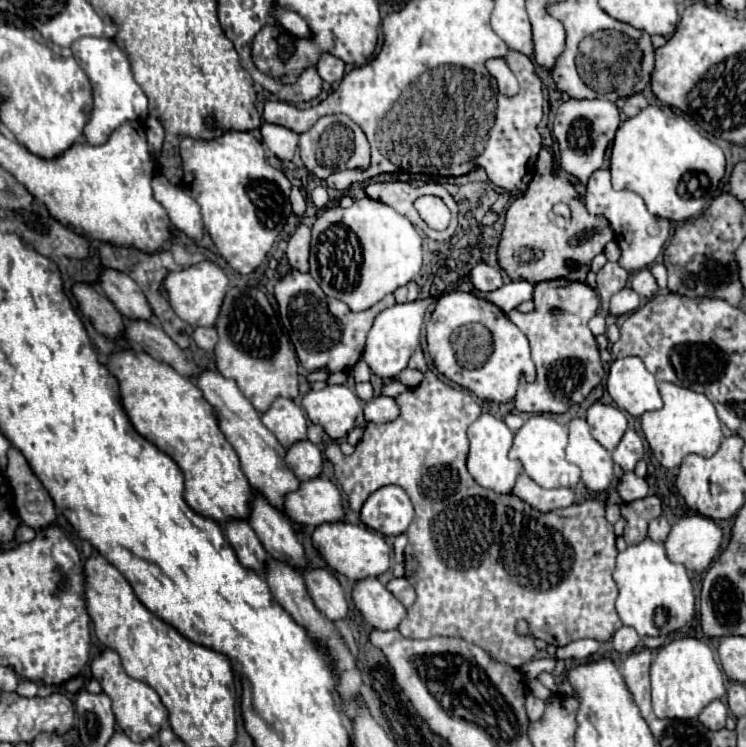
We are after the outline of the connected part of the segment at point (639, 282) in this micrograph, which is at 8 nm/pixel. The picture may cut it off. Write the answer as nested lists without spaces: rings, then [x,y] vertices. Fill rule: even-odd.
[[[648,268],[640,270],[634,274],[632,278],[632,290],[640,296],[640,298],[654,298],[658,294],[658,286],[656,286],[656,280],[654,276],[650,274]]]

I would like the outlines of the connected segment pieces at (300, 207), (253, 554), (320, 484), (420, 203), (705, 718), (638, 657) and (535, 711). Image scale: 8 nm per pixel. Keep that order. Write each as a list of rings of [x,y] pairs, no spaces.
[[[293,186],[288,197],[292,206],[292,212],[301,217],[306,211],[306,198],[301,189]]]
[[[232,520],[224,526],[224,530],[226,530],[226,536],[228,536],[230,544],[234,546],[242,566],[246,566],[248,570],[254,570],[256,574],[264,574],[268,554],[266,554],[262,542],[258,542],[258,536],[250,528],[250,524],[246,520]]]
[[[326,478],[304,482],[298,492],[286,496],[284,508],[288,518],[312,528],[344,520],[342,494]]]
[[[422,196],[416,200],[416,210],[420,212],[422,220],[434,228],[434,230],[446,230],[448,222],[450,222],[450,212],[444,206],[442,200],[434,198],[434,196]]]
[[[714,700],[700,712],[700,722],[708,730],[722,730],[726,724],[726,714],[728,714],[726,704],[722,700]]]
[[[642,648],[632,652],[626,658],[626,686],[630,688],[640,712],[644,718],[650,716],[652,704],[650,704],[650,678],[648,678],[648,668],[652,662],[652,650]]]
[[[526,696],[526,712],[528,712],[528,718],[534,722],[538,720],[542,714],[544,714],[544,702],[536,696]]]

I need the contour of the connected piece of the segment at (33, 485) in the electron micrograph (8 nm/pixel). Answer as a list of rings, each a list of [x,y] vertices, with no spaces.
[[[16,448],[8,450],[8,466],[4,474],[12,486],[16,510],[22,522],[34,530],[50,526],[56,518],[54,502]]]

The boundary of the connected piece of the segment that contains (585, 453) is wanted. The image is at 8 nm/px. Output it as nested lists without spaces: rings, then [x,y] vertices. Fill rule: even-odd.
[[[572,418],[568,424],[566,460],[580,466],[586,488],[594,492],[606,490],[614,480],[612,454],[590,436],[584,418]]]

